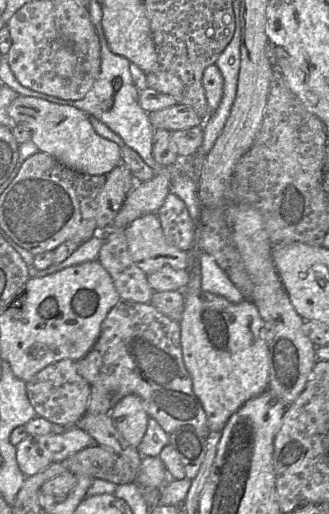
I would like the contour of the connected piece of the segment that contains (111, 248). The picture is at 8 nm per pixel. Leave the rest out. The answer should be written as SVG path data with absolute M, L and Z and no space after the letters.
M112 226L101 229L107 230L107 233L99 250L98 261L109 273L121 299L149 304L154 291L148 283L147 274L130 256L124 229Z

